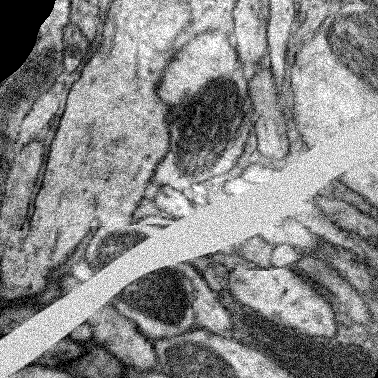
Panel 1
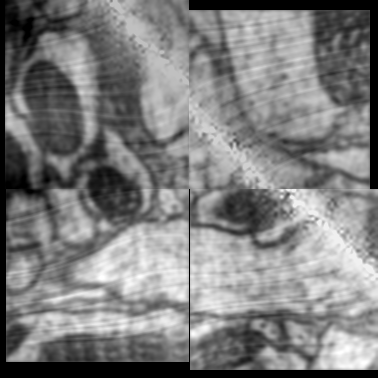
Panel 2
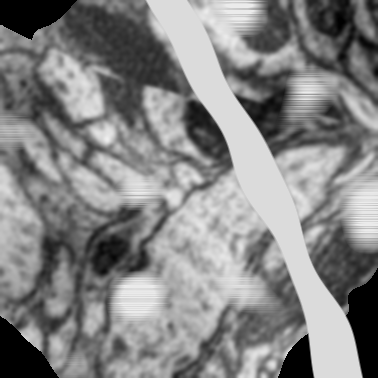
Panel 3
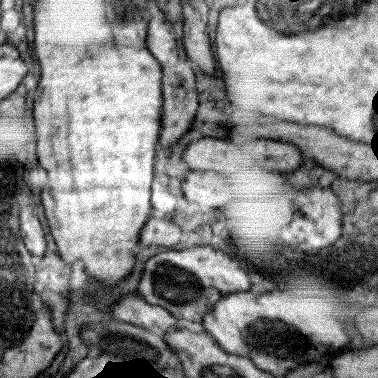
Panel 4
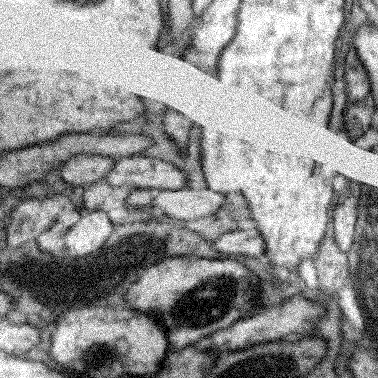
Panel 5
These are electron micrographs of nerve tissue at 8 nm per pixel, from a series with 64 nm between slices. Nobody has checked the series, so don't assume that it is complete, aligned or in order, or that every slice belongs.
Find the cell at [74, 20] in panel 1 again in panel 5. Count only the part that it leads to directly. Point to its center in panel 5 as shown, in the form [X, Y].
[359, 87]

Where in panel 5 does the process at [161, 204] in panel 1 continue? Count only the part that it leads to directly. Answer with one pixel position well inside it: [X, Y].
[236, 242]

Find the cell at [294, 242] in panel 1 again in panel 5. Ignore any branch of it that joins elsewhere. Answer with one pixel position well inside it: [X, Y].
[184, 202]

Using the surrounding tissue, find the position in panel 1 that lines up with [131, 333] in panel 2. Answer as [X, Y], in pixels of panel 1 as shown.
[13, 180]

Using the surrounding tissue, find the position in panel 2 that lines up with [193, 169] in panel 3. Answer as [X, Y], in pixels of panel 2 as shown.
[162, 206]

